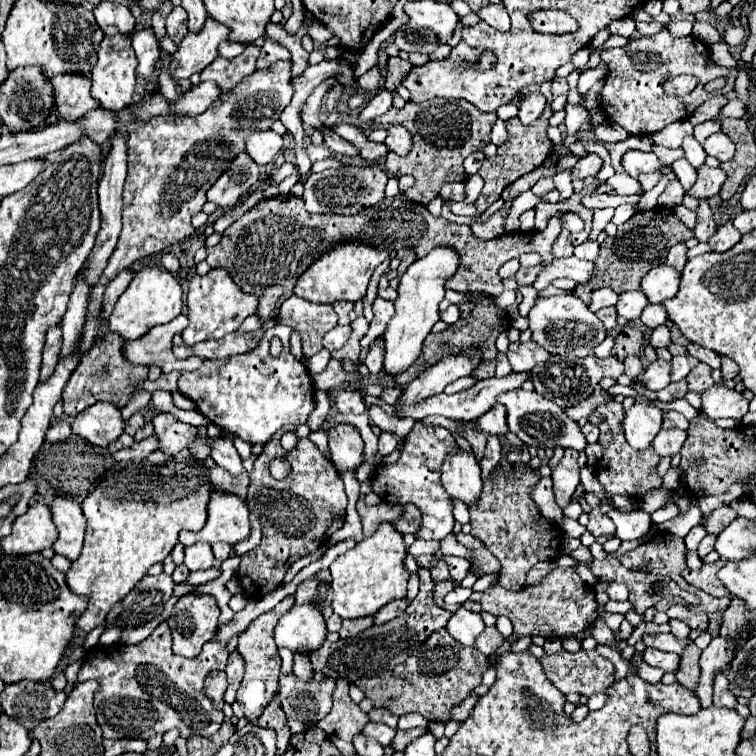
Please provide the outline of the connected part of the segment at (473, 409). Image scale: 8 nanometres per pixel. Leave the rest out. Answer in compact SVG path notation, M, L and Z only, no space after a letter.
M510 372L508 376L504 378L488 378L488 380L478 380L472 388L468 390L462 390L458 394L436 394L434 398L426 398L424 402L420 402L418 406L410 406L410 410L400 410L402 416L412 416L416 420L424 420L426 416L430 414L438 414L438 416L446 416L450 420L462 420L462 422L470 422L470 420L476 420L480 418L482 414L486 414L494 404L496 404L496 398L504 392L510 392L510 390L518 390L526 380L530 380L530 372Z

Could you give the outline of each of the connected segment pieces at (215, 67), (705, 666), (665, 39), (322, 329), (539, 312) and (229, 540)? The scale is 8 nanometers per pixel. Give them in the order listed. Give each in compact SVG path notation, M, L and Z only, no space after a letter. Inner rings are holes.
M248 44L246 50L232 60L218 56L210 66L206 66L200 72L200 80L212 80L220 86L222 92L230 92L230 88L234 88L242 78L254 72L258 54L260 54L260 48L254 44Z
M716 636L712 638L712 642L708 644L708 648L702 650L700 656L700 668L702 668L702 676L700 676L700 684L698 684L698 698L702 708L708 708L712 704L712 684L714 684L714 674L720 670L726 670L728 662L732 660L732 652L734 652L736 644L730 644L726 638Z
M666 28L650 38L630 38L630 42L622 48L602 50L602 62L606 62L608 66L606 84L602 88L602 114L606 116L606 120L622 126L634 136L648 136L664 128L666 124L686 120L710 96L734 90L734 80L738 74L738 68L722 68L714 64L708 46L704 46L694 36L674 38ZM678 74L692 74L698 78L694 92L676 98L664 94L662 84ZM718 78L728 78L726 86L716 92L706 92L704 86Z
M294 294L288 300L284 300L276 320L278 324L292 326L294 332L300 334L306 358L322 350L324 334L338 324L338 316L332 306L312 304Z
M574 294L538 298L528 314L528 320L532 330L532 340L550 354L560 354L560 356L572 354L584 358L592 354L592 350L606 338L602 322L590 310L586 310L586 304Z
M212 490L210 510L206 526L200 532L182 530L179 542L191 546L196 542L226 542L230 546L244 542L250 538L250 522L248 522L248 506L244 500L232 494L218 494Z

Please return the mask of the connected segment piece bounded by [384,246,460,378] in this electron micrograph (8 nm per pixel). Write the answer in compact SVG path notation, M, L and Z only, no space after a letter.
M438 246L438 248L430 250L424 258L418 258L414 264L410 264L410 268L400 278L398 298L394 300L396 314L392 316L392 320L388 322L388 328L384 332L384 340L386 340L384 372L388 376L396 378L404 370L408 370L418 360L418 356L422 354L424 338L430 334L432 326L440 320L438 304L444 298L444 290L446 290L444 282L450 276L454 276L458 262L460 260L458 260L458 254L454 250Z

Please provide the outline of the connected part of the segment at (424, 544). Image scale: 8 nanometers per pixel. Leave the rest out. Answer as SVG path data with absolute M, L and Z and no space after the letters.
M416 540L416 542L408 548L408 552L410 552L414 558L420 556L420 554L430 554L430 556L434 556L438 550L440 550L440 542L428 542L428 540Z

